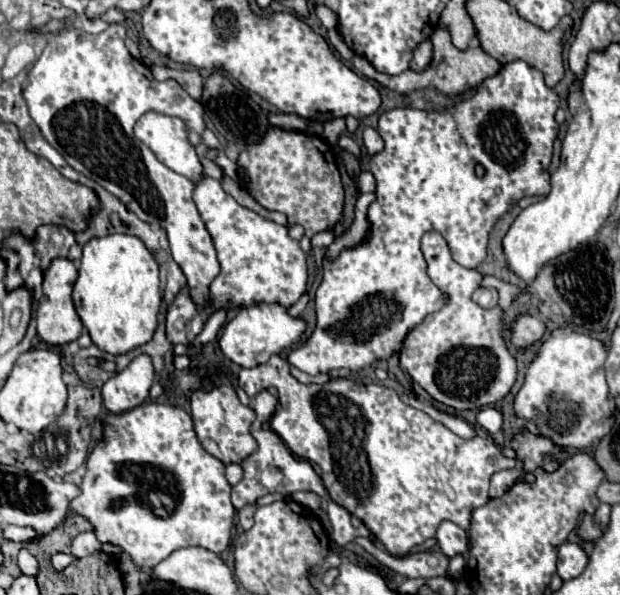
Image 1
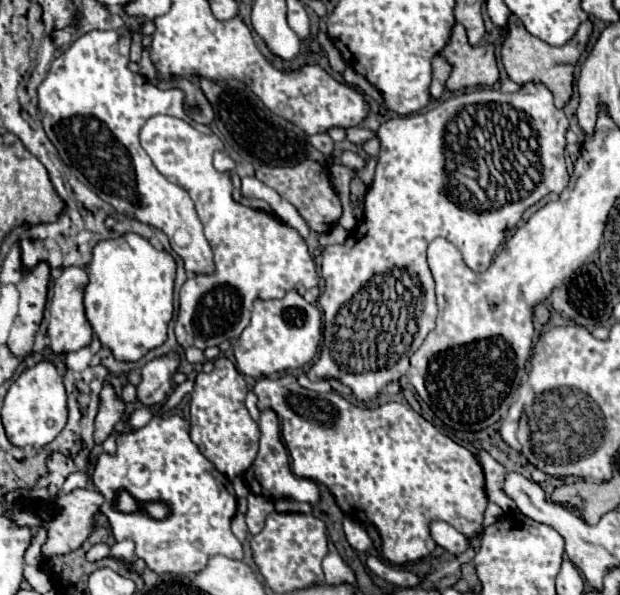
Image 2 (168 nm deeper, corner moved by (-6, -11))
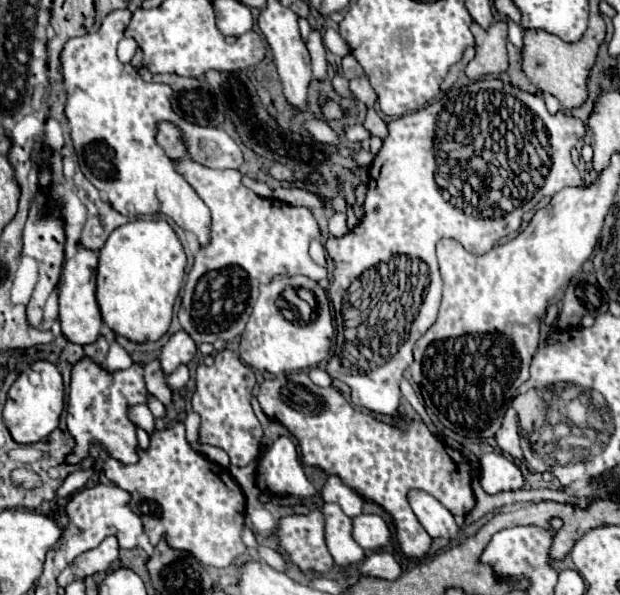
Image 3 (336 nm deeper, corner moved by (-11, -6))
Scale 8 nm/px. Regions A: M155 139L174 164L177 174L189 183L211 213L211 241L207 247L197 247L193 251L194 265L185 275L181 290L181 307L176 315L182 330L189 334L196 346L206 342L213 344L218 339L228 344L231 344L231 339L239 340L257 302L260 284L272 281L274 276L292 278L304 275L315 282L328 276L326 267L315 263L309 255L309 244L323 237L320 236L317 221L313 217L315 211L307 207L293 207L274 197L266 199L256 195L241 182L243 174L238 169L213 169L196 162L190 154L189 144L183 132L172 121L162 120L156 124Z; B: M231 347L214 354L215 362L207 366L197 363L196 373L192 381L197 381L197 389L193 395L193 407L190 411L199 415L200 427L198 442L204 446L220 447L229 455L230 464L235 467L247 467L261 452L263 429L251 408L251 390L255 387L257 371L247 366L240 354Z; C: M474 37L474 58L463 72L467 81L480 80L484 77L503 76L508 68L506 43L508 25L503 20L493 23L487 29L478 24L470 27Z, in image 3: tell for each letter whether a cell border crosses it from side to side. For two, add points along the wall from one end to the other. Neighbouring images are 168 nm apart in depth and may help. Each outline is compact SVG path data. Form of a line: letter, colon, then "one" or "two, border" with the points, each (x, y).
A: one
B: one
C: one

